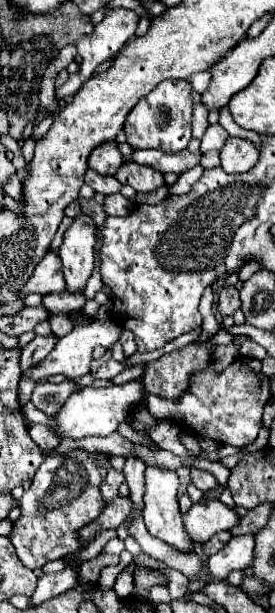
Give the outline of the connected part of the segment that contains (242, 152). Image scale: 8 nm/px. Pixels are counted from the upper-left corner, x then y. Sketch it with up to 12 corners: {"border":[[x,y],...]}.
{"border":[[230,137],[220,151],[228,173],[246,173],[258,163],[258,149]]}

